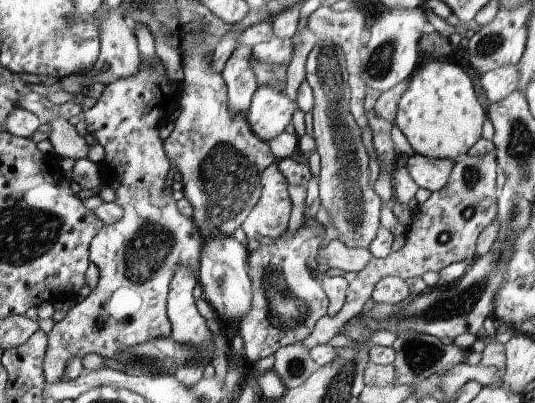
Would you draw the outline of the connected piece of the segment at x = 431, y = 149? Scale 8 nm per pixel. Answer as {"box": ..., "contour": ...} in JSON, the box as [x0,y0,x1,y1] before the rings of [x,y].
{"box":[393,59,485,160],"contour":[[[445,59],[437,60],[435,63],[433,60],[427,61],[425,65],[417,66],[416,71],[411,75],[409,87],[399,101],[393,124],[403,132],[416,154],[425,155],[427,158],[454,160],[459,155],[467,154],[469,149],[479,141],[483,121],[485,121],[485,111],[477,101],[469,75],[459,67],[459,64],[447,63]]]}

